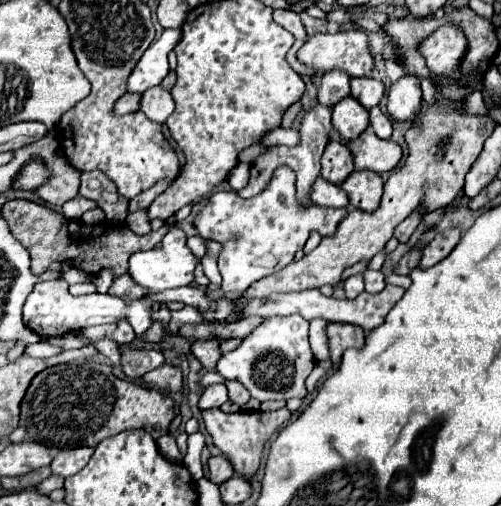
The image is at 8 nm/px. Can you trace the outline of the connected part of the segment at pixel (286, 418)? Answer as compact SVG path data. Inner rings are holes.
M210 408L204 410L202 414L206 430L210 432L214 446L230 460L232 468L236 470L236 474L244 476L246 480L252 478L258 468L260 468L260 460L262 460L262 452L264 452L264 444L266 440L286 422L290 422L292 412L288 408L280 408L276 412L236 412L236 414L224 414L220 408Z

